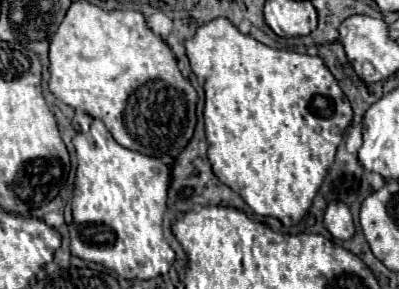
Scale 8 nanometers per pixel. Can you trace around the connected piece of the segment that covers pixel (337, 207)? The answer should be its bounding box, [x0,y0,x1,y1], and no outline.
[324,202,354,240]

